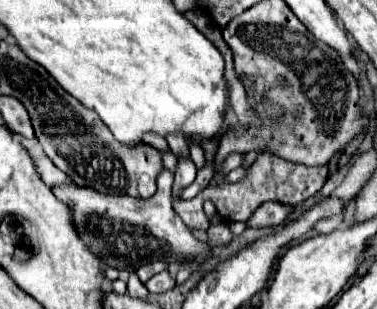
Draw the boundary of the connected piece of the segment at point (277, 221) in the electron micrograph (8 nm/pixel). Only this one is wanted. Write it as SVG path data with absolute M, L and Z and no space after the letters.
M262 204L254 216L250 216L246 220L248 228L274 228L274 226L282 226L288 218L288 214L292 212L292 208L286 208L284 204Z

